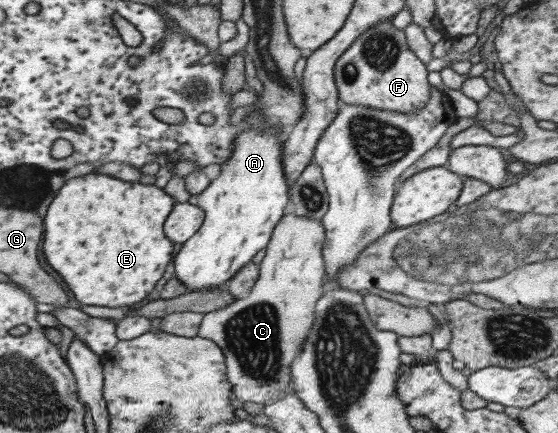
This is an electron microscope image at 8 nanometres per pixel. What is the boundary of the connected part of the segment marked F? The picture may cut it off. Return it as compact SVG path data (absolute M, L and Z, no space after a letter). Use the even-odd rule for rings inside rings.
M382 19L358 35L350 47L338 56L333 68L333 80L339 102L348 105L368 105L374 109L396 113L414 113L418 107L424 107L430 95L426 74L425 64L408 48L404 31L394 27L390 19Z

